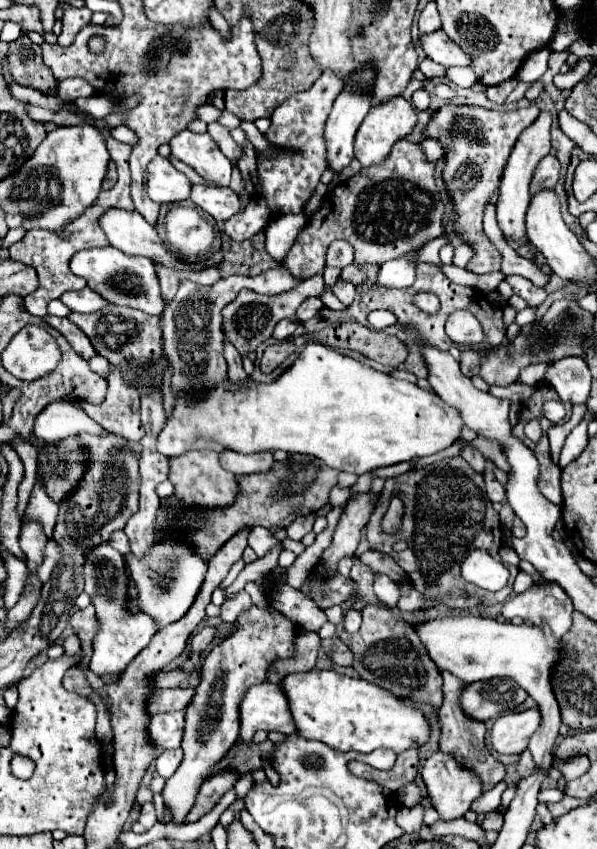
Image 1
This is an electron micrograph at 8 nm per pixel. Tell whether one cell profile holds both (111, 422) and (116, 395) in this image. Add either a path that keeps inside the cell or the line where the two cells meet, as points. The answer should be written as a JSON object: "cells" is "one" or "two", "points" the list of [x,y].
{"cells":"one","points":[[115,409]]}

